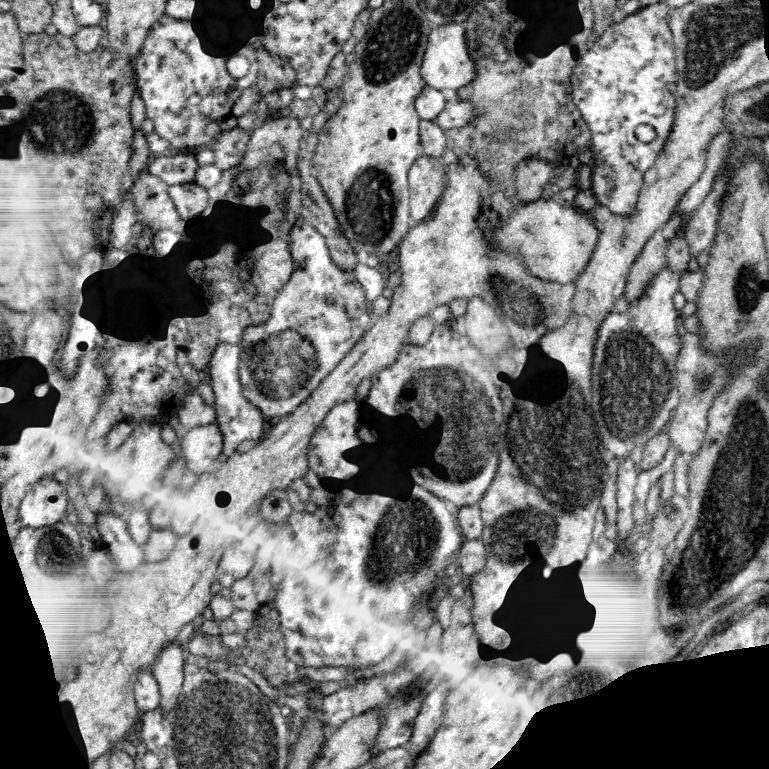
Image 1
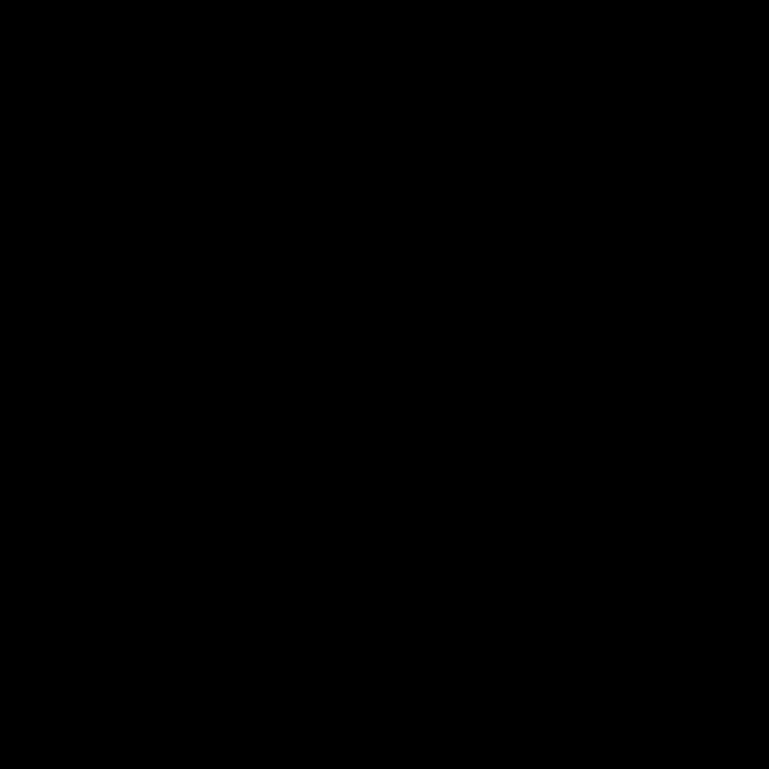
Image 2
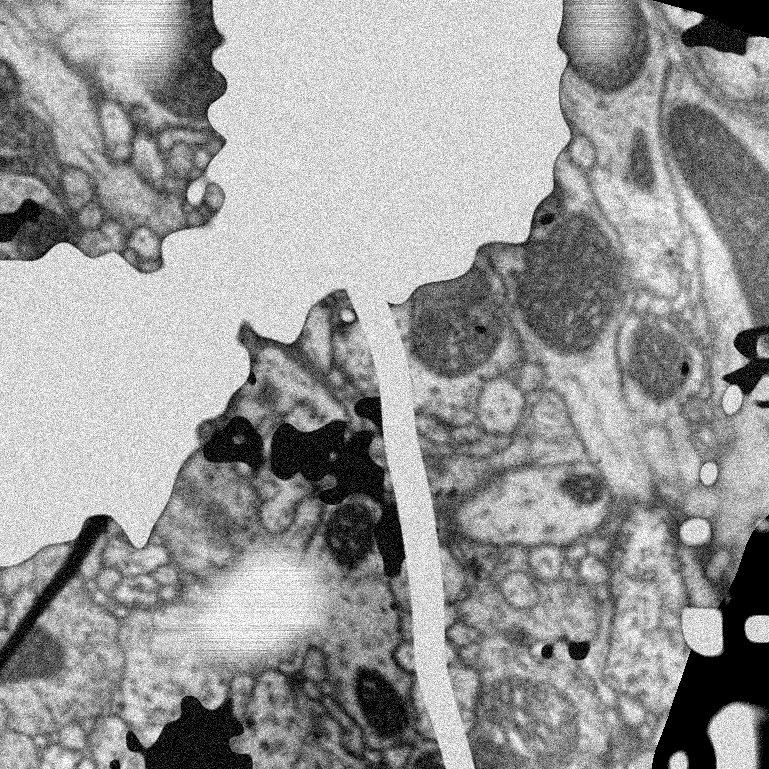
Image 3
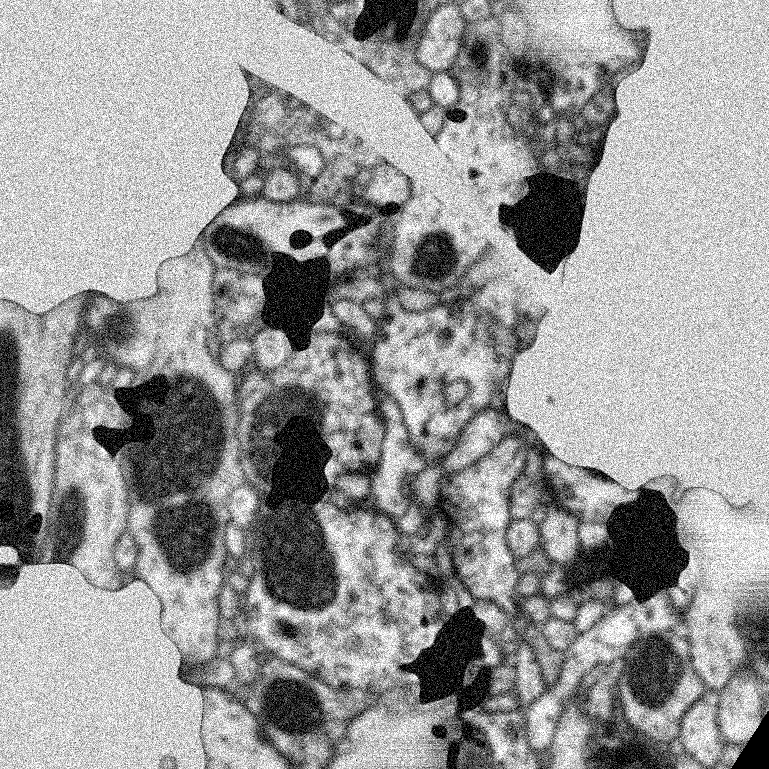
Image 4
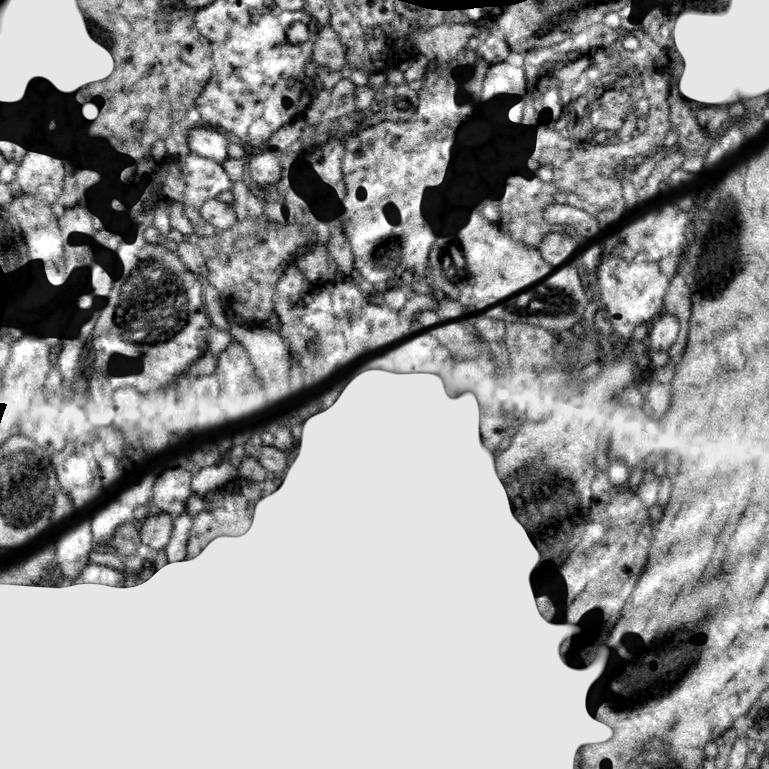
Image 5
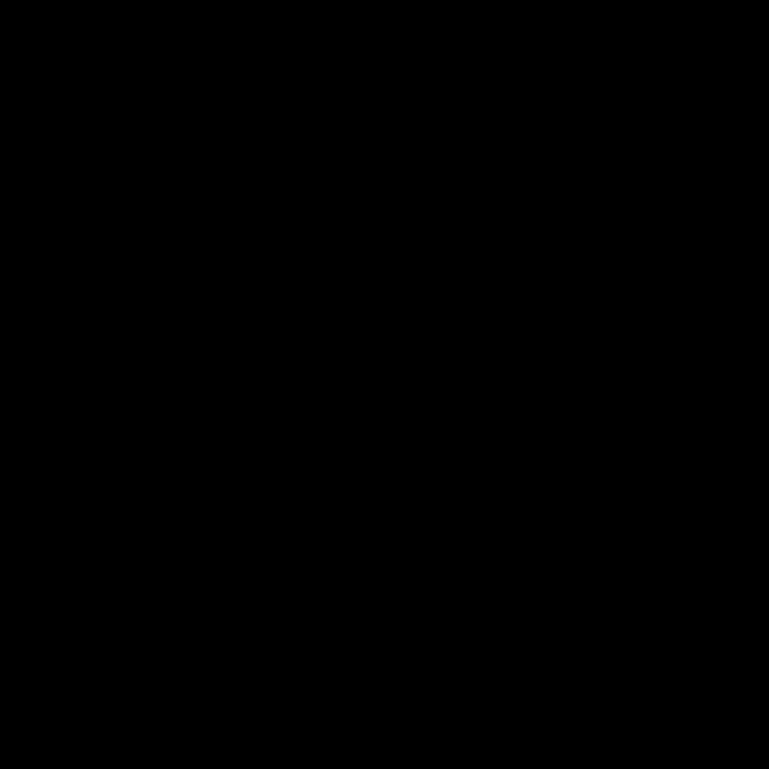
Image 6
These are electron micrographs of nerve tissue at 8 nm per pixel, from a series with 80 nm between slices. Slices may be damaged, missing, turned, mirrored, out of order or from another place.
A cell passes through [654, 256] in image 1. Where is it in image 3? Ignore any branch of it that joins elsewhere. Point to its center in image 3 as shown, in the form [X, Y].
[657, 449]

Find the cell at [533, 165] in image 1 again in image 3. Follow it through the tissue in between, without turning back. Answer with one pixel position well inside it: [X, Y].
[545, 562]

